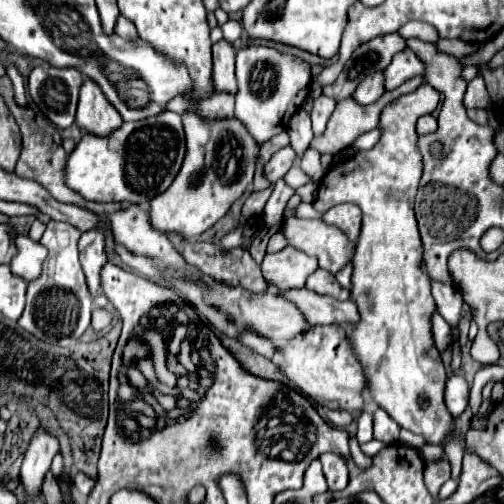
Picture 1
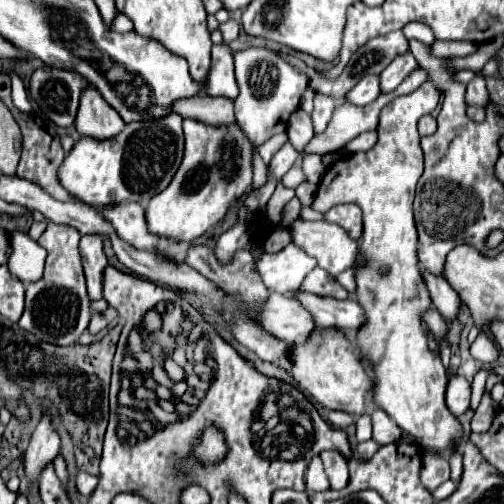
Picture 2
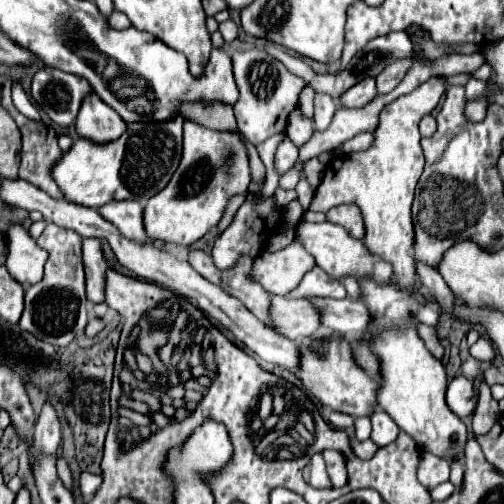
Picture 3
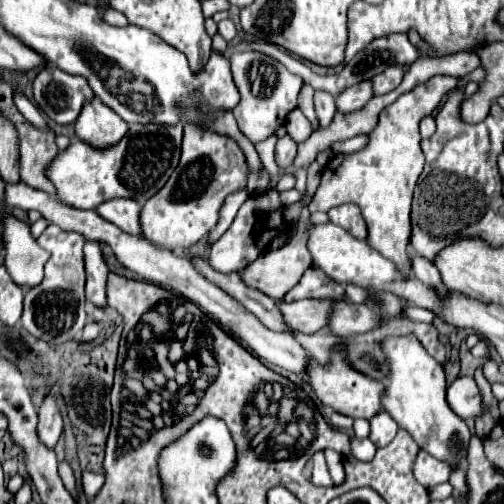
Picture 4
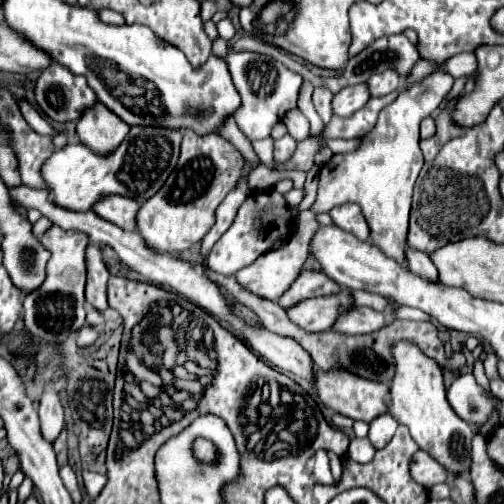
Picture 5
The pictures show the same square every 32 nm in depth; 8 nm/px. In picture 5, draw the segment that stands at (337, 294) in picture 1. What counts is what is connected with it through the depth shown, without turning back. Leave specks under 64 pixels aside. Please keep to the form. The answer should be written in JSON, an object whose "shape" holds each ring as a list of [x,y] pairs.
{"shape":[[[302,272],[300,278],[292,284],[292,288],[288,292],[284,292],[284,296],[280,296],[278,304],[280,306],[292,306],[300,300],[306,298],[320,298],[320,296],[332,296],[338,294],[342,290],[342,286],[338,286],[334,280],[330,280],[324,272]]]}

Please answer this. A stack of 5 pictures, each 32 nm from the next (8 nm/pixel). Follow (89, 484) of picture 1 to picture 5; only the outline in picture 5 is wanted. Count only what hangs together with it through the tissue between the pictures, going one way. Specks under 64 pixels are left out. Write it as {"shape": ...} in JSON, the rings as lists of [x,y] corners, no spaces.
{"shape":[[[84,472],[82,474],[84,478],[84,488],[86,488],[86,494],[90,498],[96,498],[100,494],[100,490],[104,488],[106,484],[106,476],[104,474],[96,474],[96,472]]]}

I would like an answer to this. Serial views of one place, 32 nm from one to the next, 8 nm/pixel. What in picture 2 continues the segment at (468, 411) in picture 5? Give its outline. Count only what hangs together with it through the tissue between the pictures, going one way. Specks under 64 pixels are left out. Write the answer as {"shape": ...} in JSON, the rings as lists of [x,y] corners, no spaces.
{"shape":[[[454,374],[448,380],[446,406],[454,416],[462,416],[470,408],[470,382],[464,376]]]}

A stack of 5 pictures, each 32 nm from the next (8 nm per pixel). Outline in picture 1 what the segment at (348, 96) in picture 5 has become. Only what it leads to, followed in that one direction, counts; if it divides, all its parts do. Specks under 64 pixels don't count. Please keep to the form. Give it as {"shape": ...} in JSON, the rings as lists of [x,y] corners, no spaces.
{"shape":[[[378,70],[378,72],[374,72],[374,74],[368,74],[368,76],[360,82],[360,86],[356,88],[356,92],[354,92],[352,96],[354,96],[354,100],[360,102],[360,104],[372,104],[372,102],[376,102],[384,92],[386,92],[386,88],[384,88],[384,70]]]}

